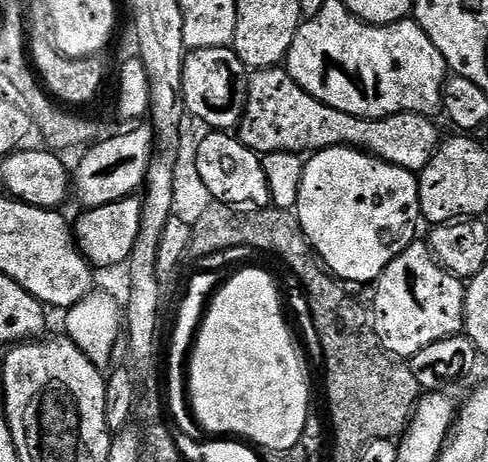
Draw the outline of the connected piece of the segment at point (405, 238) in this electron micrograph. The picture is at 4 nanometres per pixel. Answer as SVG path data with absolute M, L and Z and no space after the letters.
M349 145L319 149L305 161L295 212L314 253L334 277L345 283L370 284L376 282L393 258L418 240L417 223L422 220L418 174Z

